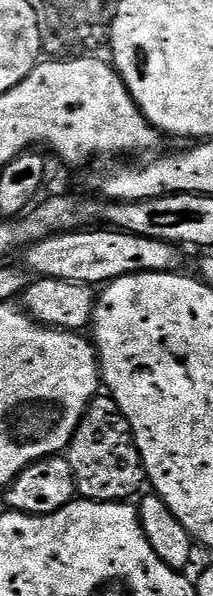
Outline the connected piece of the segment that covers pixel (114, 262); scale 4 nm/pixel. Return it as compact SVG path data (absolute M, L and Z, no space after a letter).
M90 228L68 234L51 234L42 242L25 247L23 266L26 271L42 278L71 280L97 288L128 274L167 274L176 271L181 262L177 254L180 254L178 247L172 242L125 234L112 228Z

